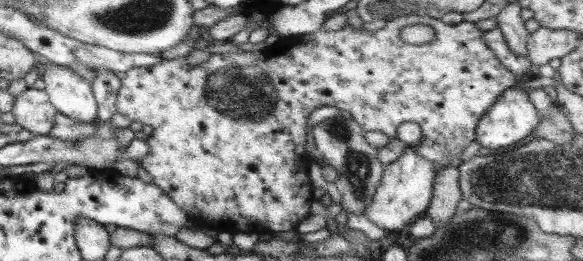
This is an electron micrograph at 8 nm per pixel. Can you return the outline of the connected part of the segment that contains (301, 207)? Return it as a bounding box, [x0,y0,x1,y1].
[115,16,515,237]

